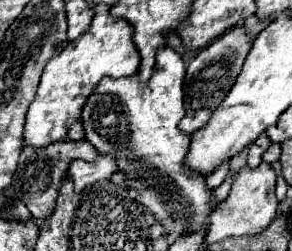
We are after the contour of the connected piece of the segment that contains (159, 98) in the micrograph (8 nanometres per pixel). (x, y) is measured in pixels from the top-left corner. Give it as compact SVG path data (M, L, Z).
M171 47L159 49L155 55L155 73L149 81L141 83L137 75L123 77L123 79L111 79L103 77L99 85L91 91L91 97L87 97L81 113L81 123L85 129L85 139L101 153L101 155L113 155L117 157L119 171L127 175L127 181L131 187L137 189L141 203L159 219L163 229L167 233L189 233L193 229L201 229L207 223L209 213L213 207L209 205L209 199L213 191L207 191L205 177L195 175L183 167L183 157L189 151L189 135L181 133L177 129L179 121L185 115L183 107L183 79L185 79L185 61L179 57L179 53Z

